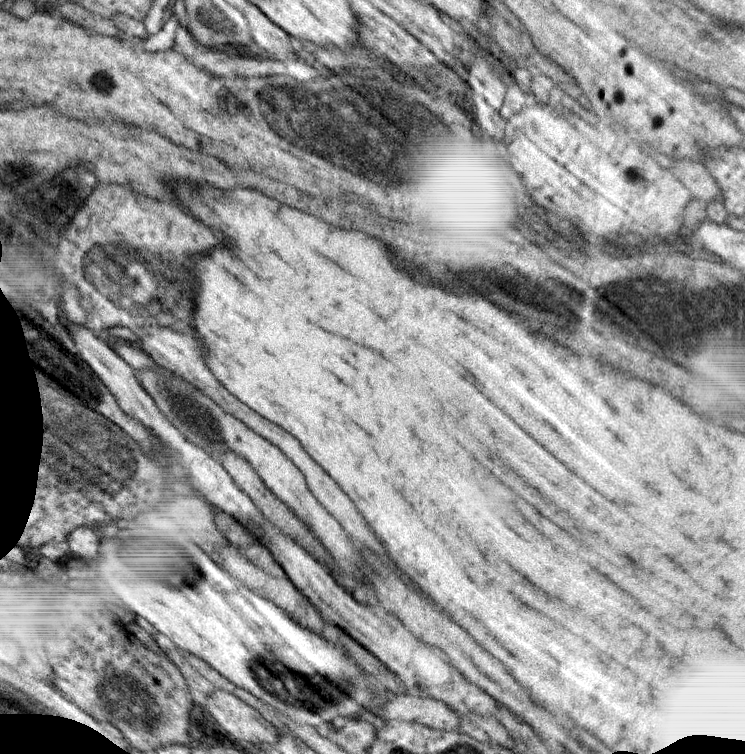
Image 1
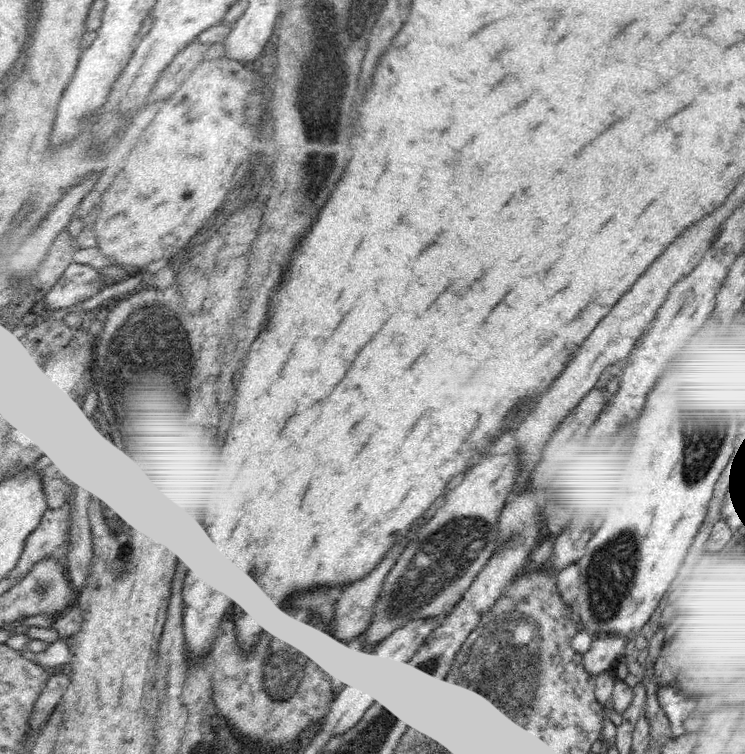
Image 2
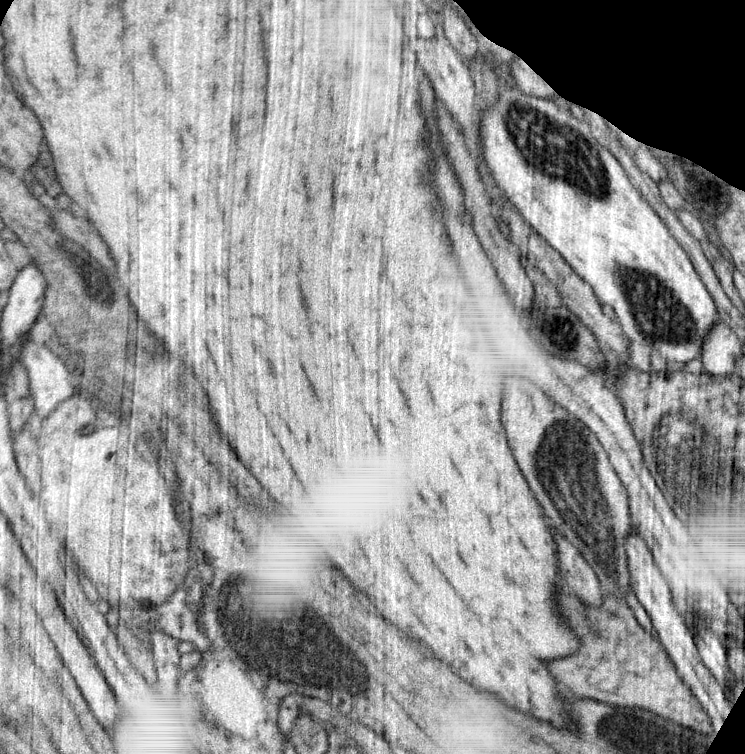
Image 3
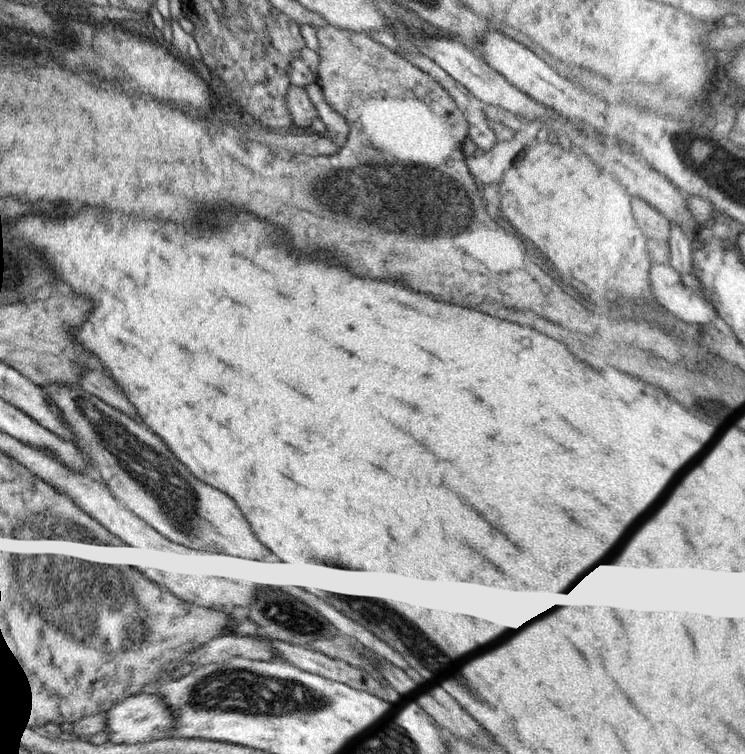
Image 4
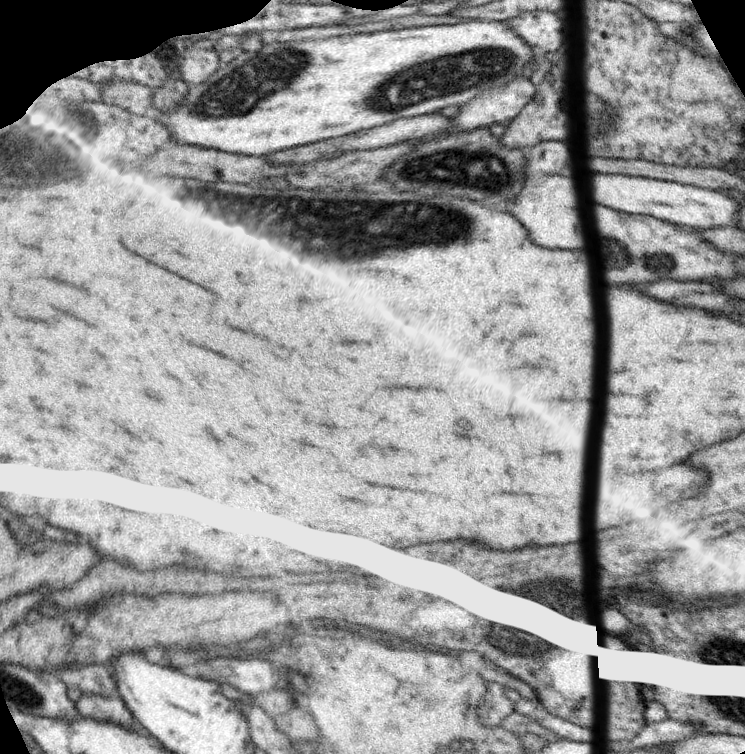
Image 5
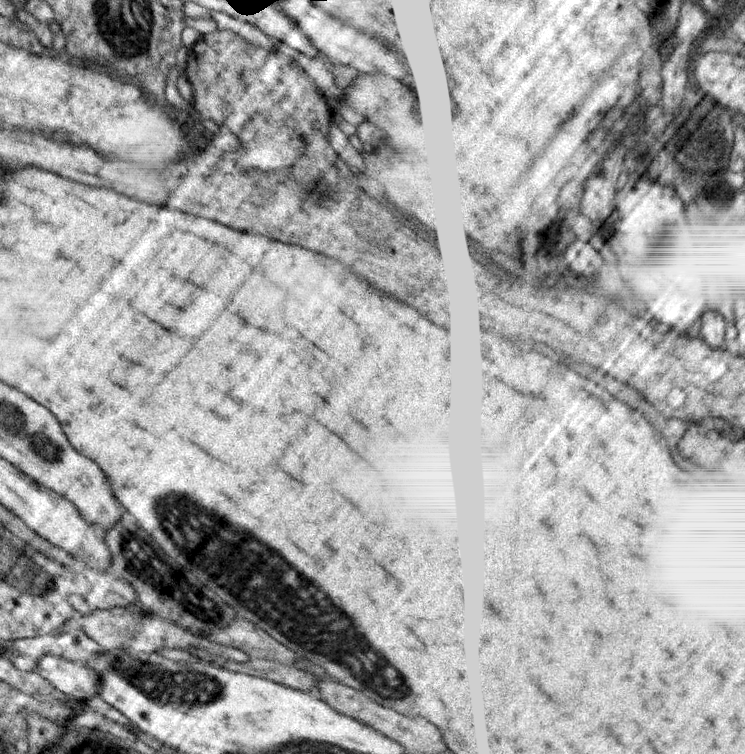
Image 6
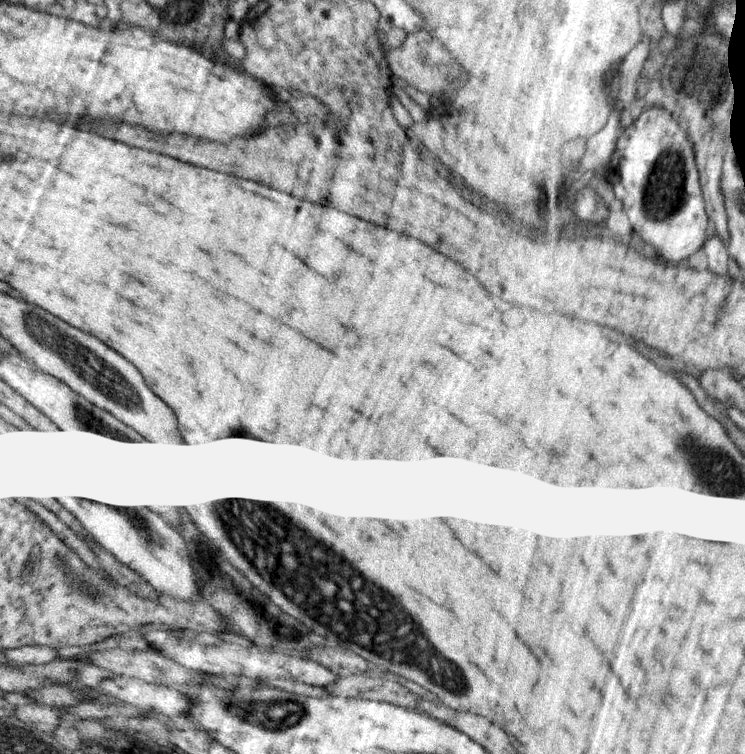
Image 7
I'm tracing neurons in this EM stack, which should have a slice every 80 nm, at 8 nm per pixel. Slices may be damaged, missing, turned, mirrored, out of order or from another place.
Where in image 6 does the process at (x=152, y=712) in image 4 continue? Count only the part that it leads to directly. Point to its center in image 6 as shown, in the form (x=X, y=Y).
(x=76, y=681)

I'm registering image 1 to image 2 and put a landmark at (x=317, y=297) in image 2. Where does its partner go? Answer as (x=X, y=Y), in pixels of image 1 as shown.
(x=445, y=303)

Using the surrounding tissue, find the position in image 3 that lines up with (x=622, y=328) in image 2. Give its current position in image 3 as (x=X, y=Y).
(x=443, y=180)

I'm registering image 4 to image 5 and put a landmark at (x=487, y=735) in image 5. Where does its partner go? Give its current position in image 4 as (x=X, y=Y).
(x=519, y=129)

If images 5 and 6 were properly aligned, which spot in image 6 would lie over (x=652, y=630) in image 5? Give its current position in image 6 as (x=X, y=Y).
(x=169, y=87)

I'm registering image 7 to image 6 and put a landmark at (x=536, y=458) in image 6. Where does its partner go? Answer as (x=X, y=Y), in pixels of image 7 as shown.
(x=559, y=405)

